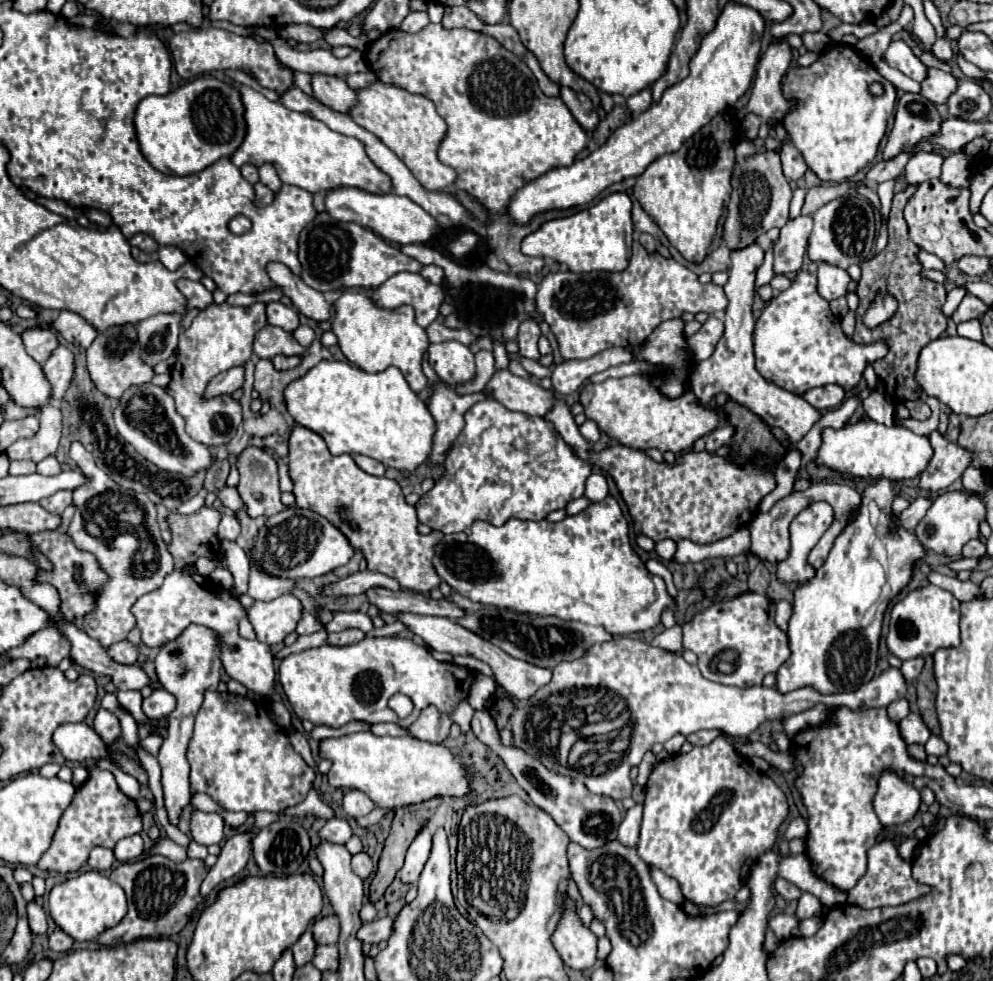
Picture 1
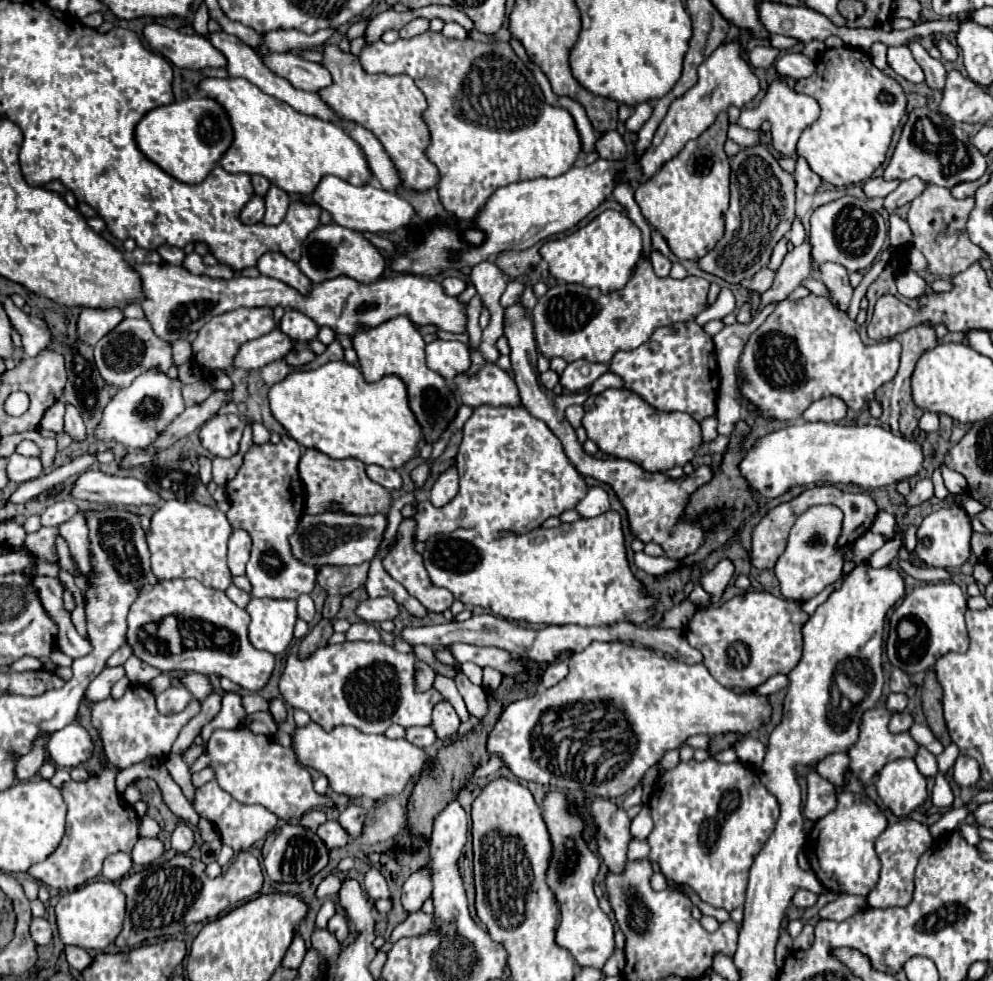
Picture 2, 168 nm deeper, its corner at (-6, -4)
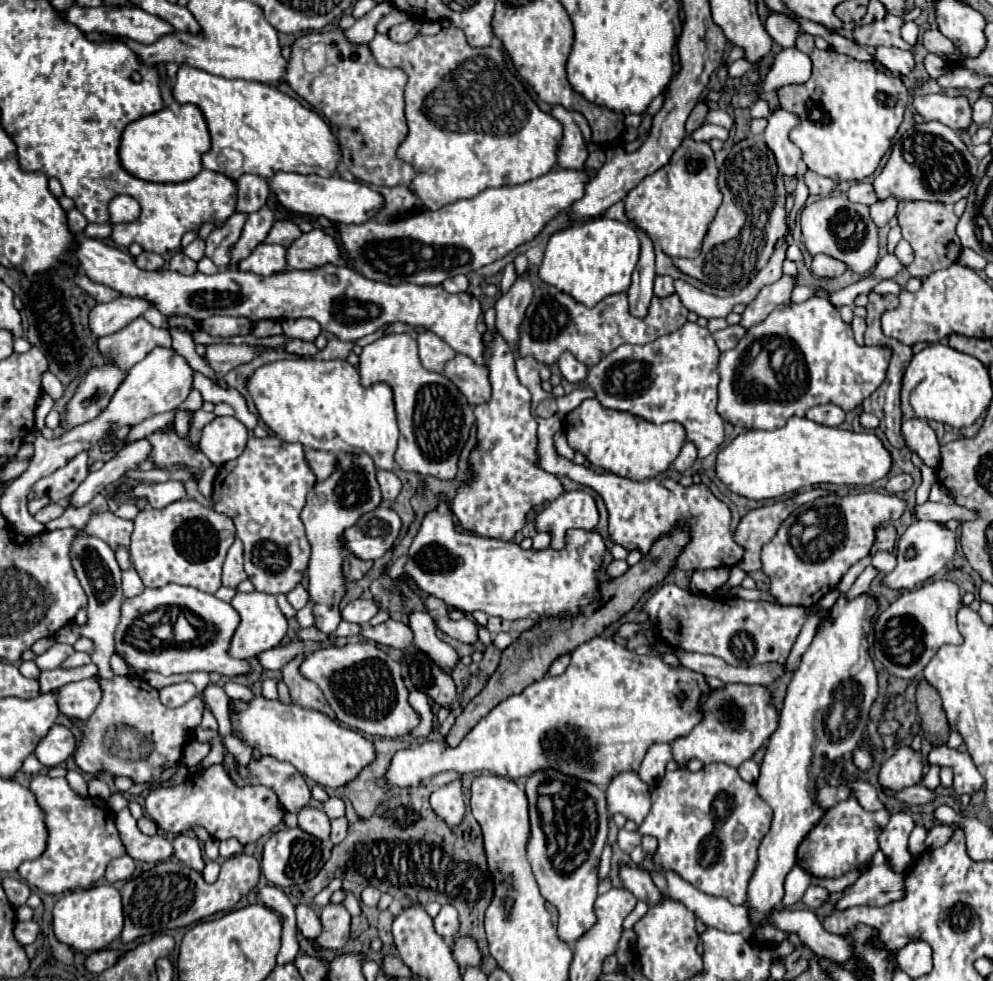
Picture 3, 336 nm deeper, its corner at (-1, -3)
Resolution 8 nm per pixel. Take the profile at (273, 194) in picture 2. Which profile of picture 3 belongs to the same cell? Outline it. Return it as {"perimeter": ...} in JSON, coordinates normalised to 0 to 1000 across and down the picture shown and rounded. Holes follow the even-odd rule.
{"perimeter":[[[265,210],[259,216],[251,218],[243,243],[233,253],[233,271],[237,271],[239,265],[251,261],[251,257],[267,245],[273,230],[275,230],[275,214],[271,210]]]}

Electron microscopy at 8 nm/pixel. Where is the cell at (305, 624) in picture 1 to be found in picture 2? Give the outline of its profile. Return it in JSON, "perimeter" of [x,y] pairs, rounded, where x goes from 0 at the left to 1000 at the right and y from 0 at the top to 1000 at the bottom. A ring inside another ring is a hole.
{"perimeter":[[[304,607],[300,609],[300,629],[306,633],[314,633],[316,631],[316,613],[312,611],[312,607]]]}

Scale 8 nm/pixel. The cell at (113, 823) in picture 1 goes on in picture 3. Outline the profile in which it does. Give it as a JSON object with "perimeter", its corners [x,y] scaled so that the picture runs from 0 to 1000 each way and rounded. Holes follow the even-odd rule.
{"perimeter":[[[47,789],[33,791],[31,807],[45,824],[49,856],[47,866],[37,877],[23,879],[19,883],[19,891],[29,903],[35,903],[45,911],[63,911],[76,905],[90,905],[104,895],[110,877],[126,871],[126,862],[116,842],[116,828],[106,815],[80,811],[65,793],[49,793]]]}

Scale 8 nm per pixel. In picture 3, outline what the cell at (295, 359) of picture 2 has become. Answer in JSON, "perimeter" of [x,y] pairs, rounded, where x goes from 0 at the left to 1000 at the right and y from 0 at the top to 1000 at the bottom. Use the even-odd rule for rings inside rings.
{"perimeter":[[[293,347],[287,357],[291,361],[297,361],[297,363],[317,363],[321,357],[317,355],[315,349],[307,349],[307,347]]]}

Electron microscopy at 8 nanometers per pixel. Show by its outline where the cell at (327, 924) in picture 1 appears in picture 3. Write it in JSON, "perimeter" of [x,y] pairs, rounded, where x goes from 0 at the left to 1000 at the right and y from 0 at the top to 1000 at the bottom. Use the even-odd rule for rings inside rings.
{"perimeter":[[[329,922],[323,932],[325,950],[321,962],[327,966],[345,966],[351,958],[351,940],[353,934],[343,922]]]}

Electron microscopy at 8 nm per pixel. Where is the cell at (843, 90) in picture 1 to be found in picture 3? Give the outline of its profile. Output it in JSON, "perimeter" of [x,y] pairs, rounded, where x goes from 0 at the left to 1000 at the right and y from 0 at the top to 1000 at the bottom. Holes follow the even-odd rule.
{"perimeter":[[[815,35],[805,37],[803,49],[817,59],[819,75],[809,86],[784,90],[784,104],[787,110],[807,120],[807,126],[797,133],[797,143],[807,151],[811,169],[841,186],[877,179],[909,124],[915,102],[911,86],[907,80],[883,71],[879,63],[865,63],[837,49],[821,49]]]}

